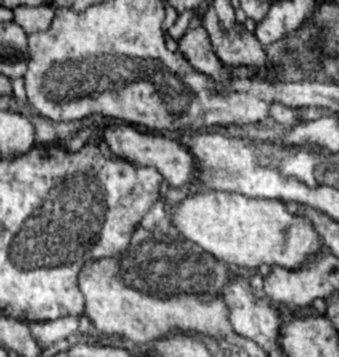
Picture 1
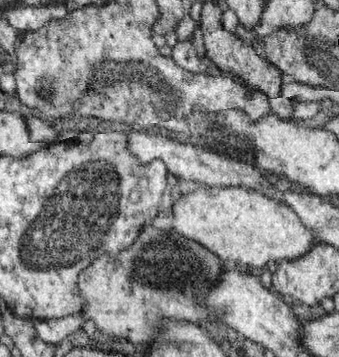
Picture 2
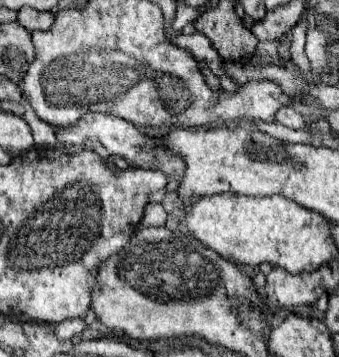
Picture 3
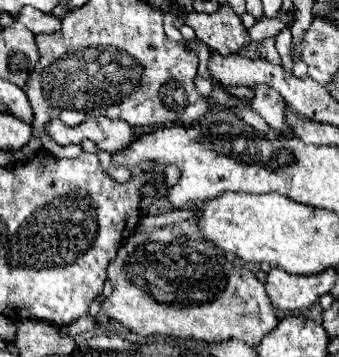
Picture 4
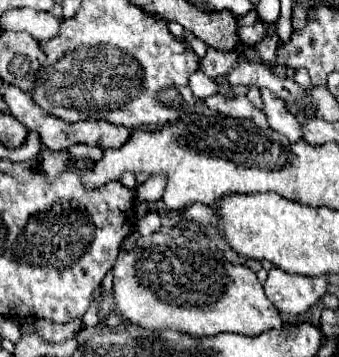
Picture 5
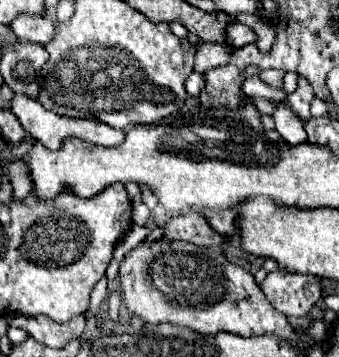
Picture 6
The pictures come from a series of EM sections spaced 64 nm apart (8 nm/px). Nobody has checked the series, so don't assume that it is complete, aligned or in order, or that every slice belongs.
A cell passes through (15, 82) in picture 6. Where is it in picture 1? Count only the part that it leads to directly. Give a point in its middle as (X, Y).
(5, 45)

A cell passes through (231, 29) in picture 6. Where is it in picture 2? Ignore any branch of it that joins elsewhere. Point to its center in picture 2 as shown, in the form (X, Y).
(296, 9)

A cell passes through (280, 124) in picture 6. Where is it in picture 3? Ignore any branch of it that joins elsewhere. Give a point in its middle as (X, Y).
(112, 57)

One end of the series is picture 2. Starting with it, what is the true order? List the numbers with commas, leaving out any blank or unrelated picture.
2, 1, 3, 4, 5, 6

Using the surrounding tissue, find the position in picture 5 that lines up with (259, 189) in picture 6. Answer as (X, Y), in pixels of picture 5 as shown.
(259, 189)

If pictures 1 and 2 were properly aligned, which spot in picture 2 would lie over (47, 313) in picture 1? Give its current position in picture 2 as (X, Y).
(56, 311)

